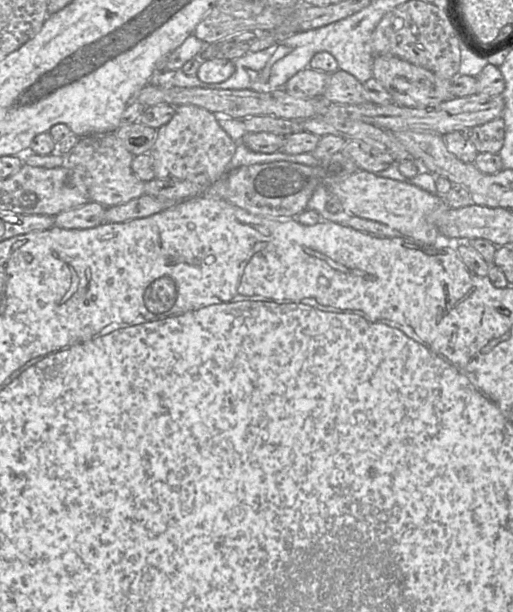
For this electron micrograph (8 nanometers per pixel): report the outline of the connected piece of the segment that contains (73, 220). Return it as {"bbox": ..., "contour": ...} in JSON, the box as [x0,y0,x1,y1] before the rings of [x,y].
{"bbox":[54,200,105,229],"contour":[[[90,200],[82,206],[57,214],[54,226],[64,229],[93,228],[103,223],[105,211],[105,206]]]}

